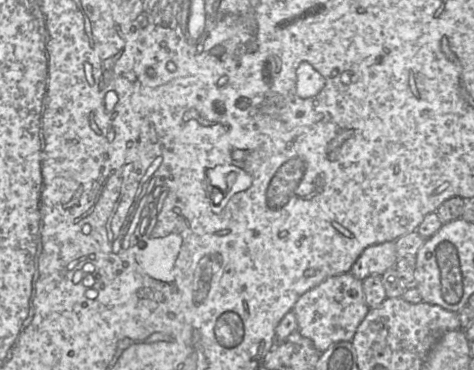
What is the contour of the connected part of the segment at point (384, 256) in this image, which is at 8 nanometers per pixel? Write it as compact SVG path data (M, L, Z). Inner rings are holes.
M395 241L368 246L353 264L350 273L361 281L370 275L382 275L395 266L398 255Z

